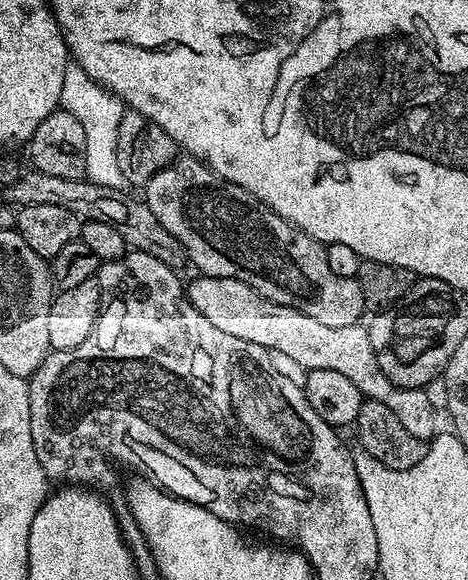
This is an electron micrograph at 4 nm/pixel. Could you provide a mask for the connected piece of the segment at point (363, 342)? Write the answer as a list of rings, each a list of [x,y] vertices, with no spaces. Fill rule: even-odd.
[[[195,277],[195,282],[185,287],[186,298],[205,316],[211,324],[231,336],[240,336],[240,340],[252,340],[252,344],[260,344],[266,350],[284,352],[296,364],[300,364],[308,372],[328,368],[332,372],[340,372],[360,388],[363,399],[371,398],[388,409],[400,419],[400,424],[412,432],[412,436],[423,440],[433,439],[439,433],[439,411],[432,408],[425,389],[400,388],[384,376],[384,368],[380,368],[380,360],[376,360],[376,352],[372,352],[370,331],[365,325],[332,328],[329,324],[320,324],[320,320],[312,320],[312,316],[304,316],[296,308],[288,308],[284,304],[276,304],[268,300],[260,292],[256,292],[248,284],[235,278]]]

